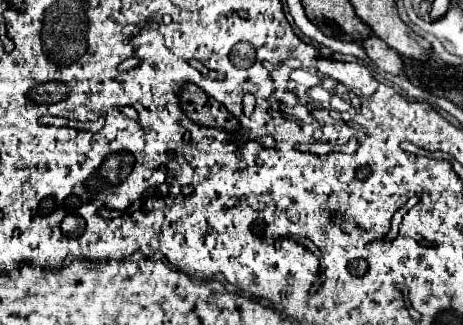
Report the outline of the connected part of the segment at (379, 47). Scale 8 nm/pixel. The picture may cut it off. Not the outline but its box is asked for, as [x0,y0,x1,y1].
[363,35,403,75]

